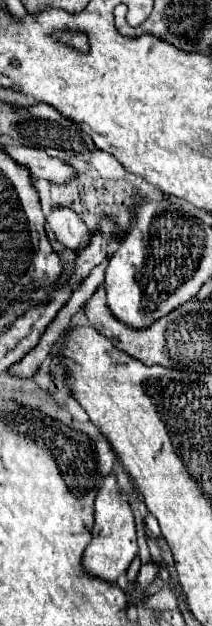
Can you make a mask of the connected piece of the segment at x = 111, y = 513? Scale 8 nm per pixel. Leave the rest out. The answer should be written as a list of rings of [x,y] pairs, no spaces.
[[[113,475],[105,477],[105,483],[95,499],[95,525],[91,535],[93,539],[83,553],[83,571],[89,573],[89,577],[117,583],[119,575],[123,575],[129,569],[133,557],[137,555],[137,537],[135,537],[135,521],[133,521],[133,513],[129,509],[127,497],[119,493],[119,487]]]

